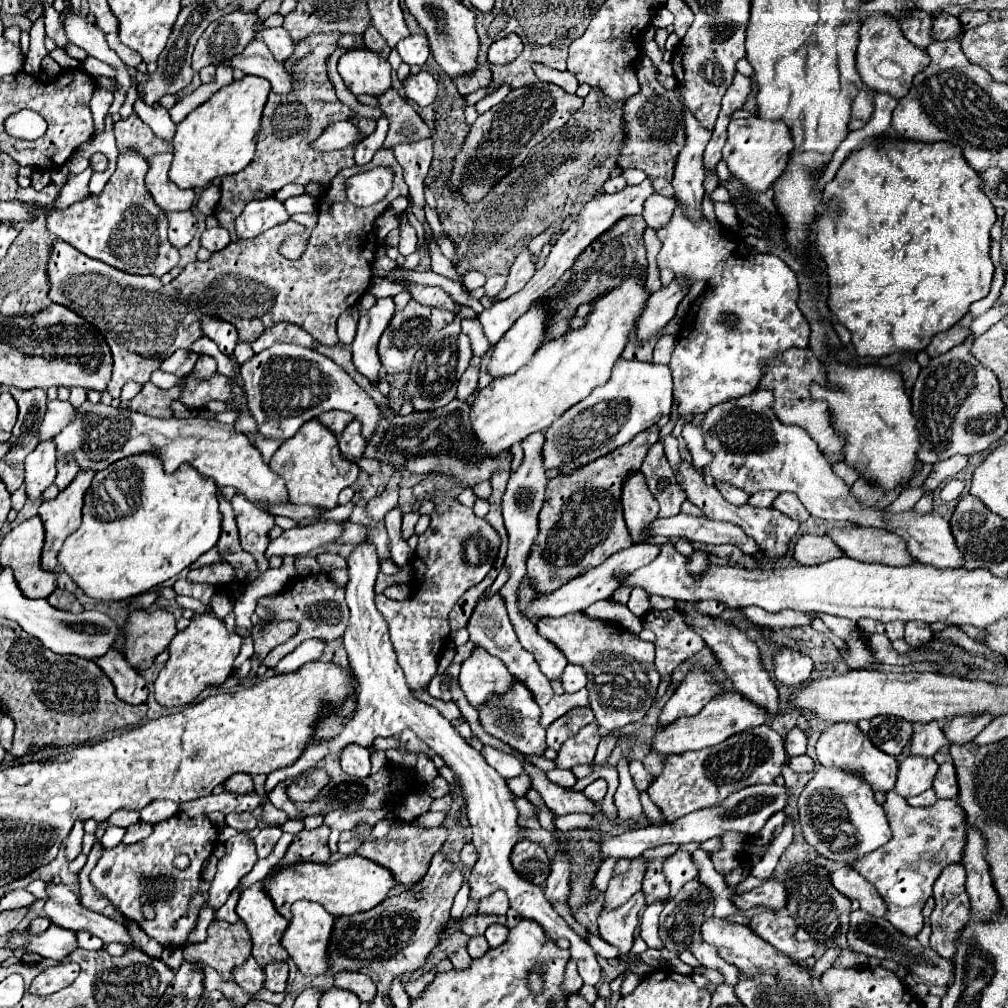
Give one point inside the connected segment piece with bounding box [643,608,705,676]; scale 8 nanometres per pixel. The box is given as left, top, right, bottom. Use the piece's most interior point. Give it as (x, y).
(676, 642)

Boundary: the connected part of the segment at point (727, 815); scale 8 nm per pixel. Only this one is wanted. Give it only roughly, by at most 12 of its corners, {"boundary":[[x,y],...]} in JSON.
{"boundary":[[755,784],[717,806],[607,838],[605,856],[661,844],[753,836],[789,806],[787,786]]}

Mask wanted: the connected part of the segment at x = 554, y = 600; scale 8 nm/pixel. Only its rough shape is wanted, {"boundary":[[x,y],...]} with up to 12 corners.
{"boundary":[[633,544],[603,564],[535,598],[533,616],[585,612],[609,600],[623,580],[659,554]]}

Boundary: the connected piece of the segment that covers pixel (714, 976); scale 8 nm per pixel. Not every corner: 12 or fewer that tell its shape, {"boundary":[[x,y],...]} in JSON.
{"boundary":[[707,970],[707,988],[711,994],[725,982],[717,970]]}

